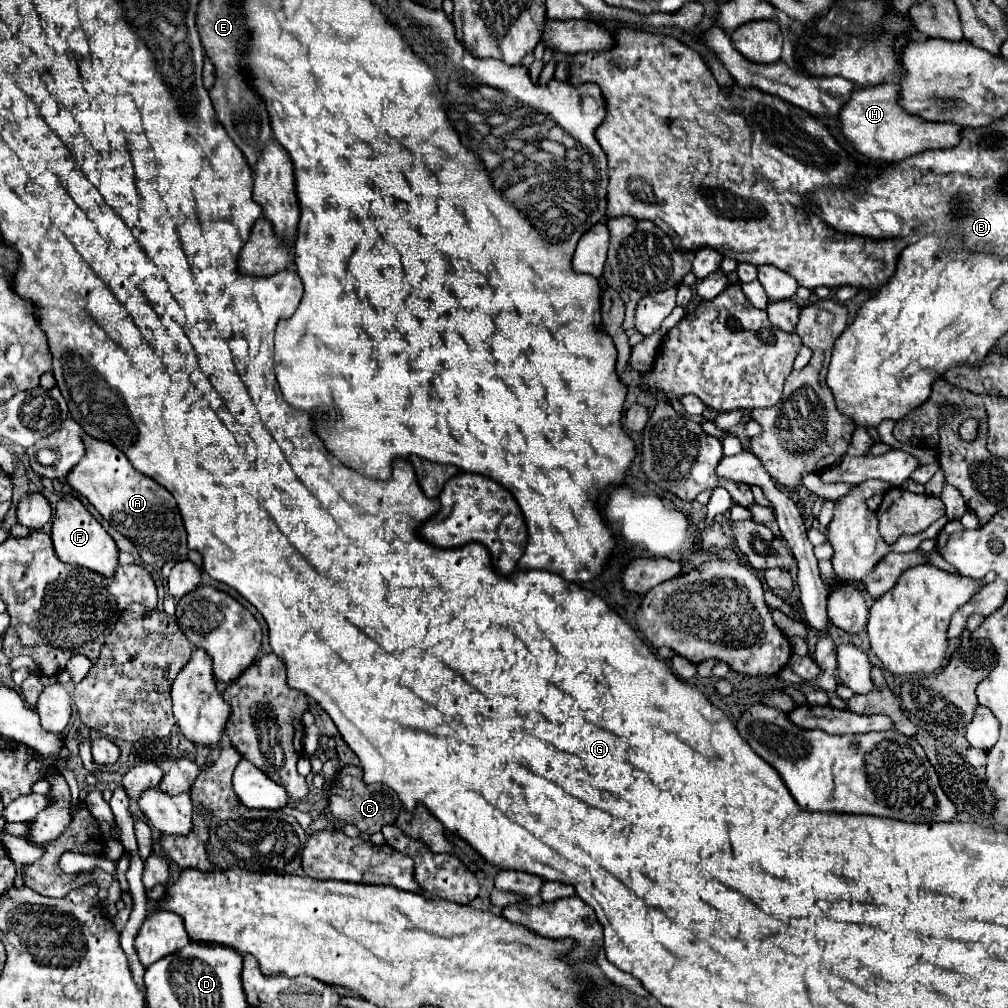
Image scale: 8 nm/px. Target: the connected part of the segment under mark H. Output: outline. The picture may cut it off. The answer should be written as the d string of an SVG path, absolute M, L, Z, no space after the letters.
M884 82L870 88L856 88L850 96L850 100L840 110L840 124L844 138L866 158L872 160L884 160L884 162L898 162L902 158L920 154L924 150L934 148L950 148L952 144L958 144L960 126L956 124L936 124L928 122L924 118L912 116L904 112L896 100L898 100L900 86L894 82Z

